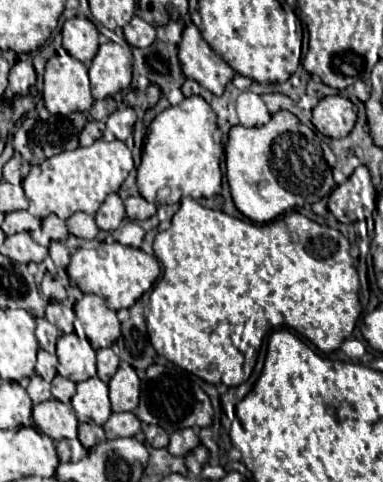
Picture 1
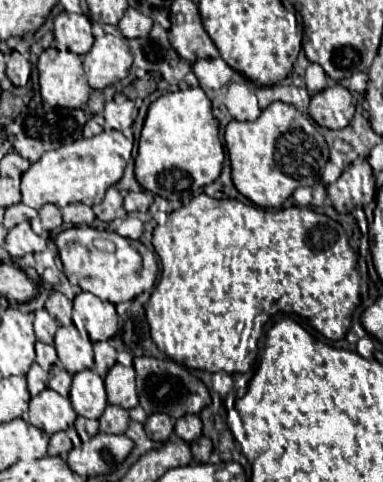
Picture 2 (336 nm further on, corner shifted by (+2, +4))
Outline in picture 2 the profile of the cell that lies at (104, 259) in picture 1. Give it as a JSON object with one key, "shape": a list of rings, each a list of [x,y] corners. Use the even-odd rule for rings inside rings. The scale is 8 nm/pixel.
{"shape":[[[69,228],[57,236],[59,256],[63,260],[63,270],[72,284],[81,290],[95,294],[101,300],[119,304],[129,302],[141,292],[151,290],[159,274],[157,258],[141,242],[119,236],[117,232],[105,230],[97,232],[93,228]],[[145,262],[145,280],[141,278],[141,268]],[[71,272],[71,274],[69,274]]]}

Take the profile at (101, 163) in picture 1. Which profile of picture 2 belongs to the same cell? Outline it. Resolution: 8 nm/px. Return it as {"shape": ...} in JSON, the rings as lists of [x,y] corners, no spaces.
{"shape":[[[103,130],[93,138],[81,138],[63,148],[45,152],[21,178],[23,204],[35,210],[41,210],[47,202],[57,208],[65,208],[71,202],[95,206],[103,200],[105,190],[121,180],[125,166],[131,160],[131,150],[133,142],[129,142],[121,132]]]}

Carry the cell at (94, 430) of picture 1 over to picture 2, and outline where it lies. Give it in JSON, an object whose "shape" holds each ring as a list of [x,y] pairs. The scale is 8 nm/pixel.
{"shape":[[[77,416],[75,420],[74,428],[79,435],[79,438],[83,442],[87,442],[89,438],[93,437],[99,431],[99,421],[97,420],[97,431],[95,430],[95,423],[93,421],[87,420],[83,416]]]}

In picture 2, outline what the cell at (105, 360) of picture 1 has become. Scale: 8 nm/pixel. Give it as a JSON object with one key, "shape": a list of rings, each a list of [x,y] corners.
{"shape":[[[95,342],[95,370],[99,376],[105,376],[107,370],[117,362],[117,352],[109,342]]]}

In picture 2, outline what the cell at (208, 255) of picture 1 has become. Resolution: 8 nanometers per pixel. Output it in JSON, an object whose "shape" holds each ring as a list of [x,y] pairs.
{"shape":[[[199,194],[195,196],[187,206],[181,206],[179,210],[169,214],[167,224],[157,226],[153,230],[153,248],[159,254],[161,260],[161,280],[155,286],[151,300],[147,302],[147,322],[149,322],[150,335],[157,344],[157,348],[161,352],[165,352],[169,358],[173,358],[175,362],[187,366],[187,368],[195,368],[195,370],[205,370],[205,372],[247,372],[254,362],[258,350],[258,341],[263,335],[263,329],[267,320],[271,322],[275,316],[297,316],[303,324],[311,326],[313,330],[321,332],[325,338],[329,340],[341,340],[345,338],[347,330],[351,328],[351,316],[353,310],[359,304],[359,270],[357,270],[357,254],[351,250],[351,246],[347,248],[347,234],[343,230],[343,226],[331,218],[327,218],[325,214],[317,214],[305,206],[291,206],[291,208],[279,208],[279,210],[263,210],[259,206],[247,206],[239,200],[215,200],[209,198],[207,194]]]}

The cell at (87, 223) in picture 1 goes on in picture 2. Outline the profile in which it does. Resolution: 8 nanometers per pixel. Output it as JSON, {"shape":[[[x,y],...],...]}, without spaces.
{"shape":[[[69,204],[61,210],[61,214],[63,214],[63,222],[73,226],[89,226],[95,220],[93,210],[85,204]]]}

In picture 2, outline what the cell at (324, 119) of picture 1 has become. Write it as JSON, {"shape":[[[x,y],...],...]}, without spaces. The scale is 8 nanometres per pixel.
{"shape":[[[339,84],[317,92],[309,104],[309,116],[325,128],[341,130],[355,114],[355,100],[351,92]]]}

